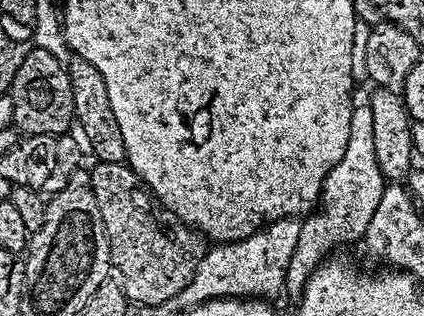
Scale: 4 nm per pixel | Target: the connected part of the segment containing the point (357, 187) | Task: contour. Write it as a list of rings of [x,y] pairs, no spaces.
[[[368,102],[357,103],[350,118],[350,142],[346,142],[346,154],[342,154],[338,166],[334,166],[330,174],[326,174],[324,189],[320,192],[320,203],[298,230],[298,242],[294,245],[294,254],[290,254],[290,266],[284,279],[285,293],[289,292],[293,298],[303,296],[308,279],[335,253],[332,251],[339,244],[359,241],[363,237],[385,187],[386,180],[381,175],[378,159],[374,154],[371,106]]]

